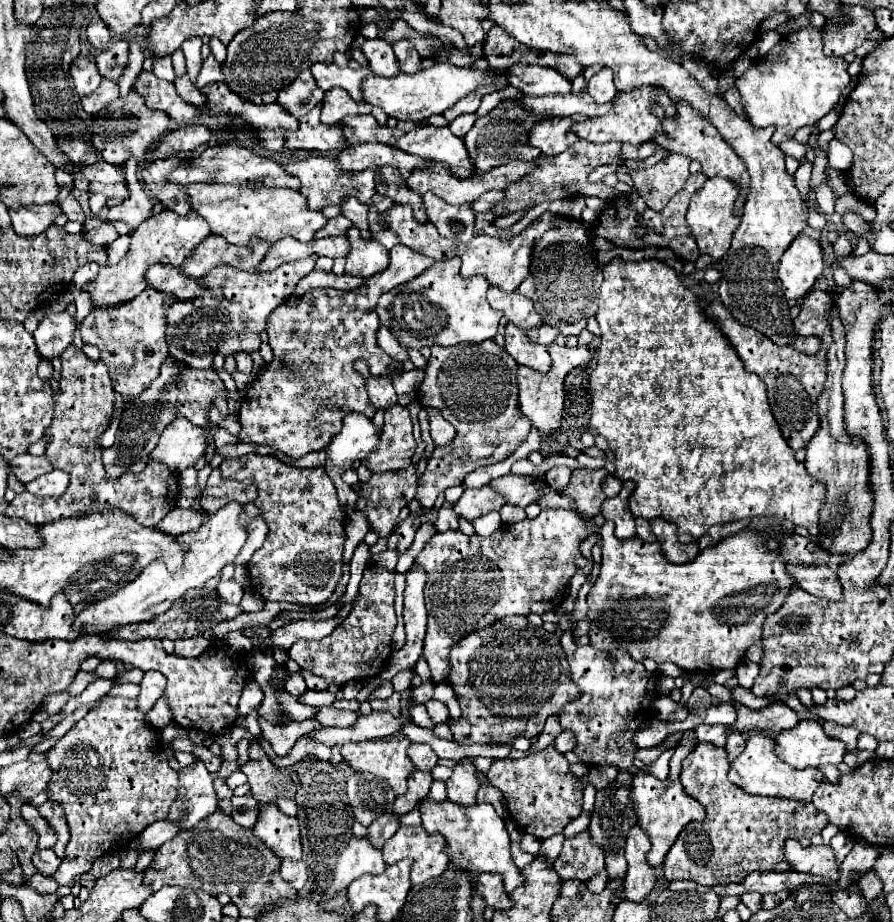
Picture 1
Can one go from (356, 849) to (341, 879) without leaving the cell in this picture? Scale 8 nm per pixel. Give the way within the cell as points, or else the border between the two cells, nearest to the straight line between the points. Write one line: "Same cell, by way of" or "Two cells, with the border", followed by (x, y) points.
Same cell, by way of (346, 863)

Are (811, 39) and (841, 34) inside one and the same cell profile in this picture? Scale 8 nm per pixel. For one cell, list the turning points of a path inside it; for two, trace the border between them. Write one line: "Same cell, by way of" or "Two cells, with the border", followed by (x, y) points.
Two cells, with the border (822, 30), (823, 51), (827, 55), (843, 58)

